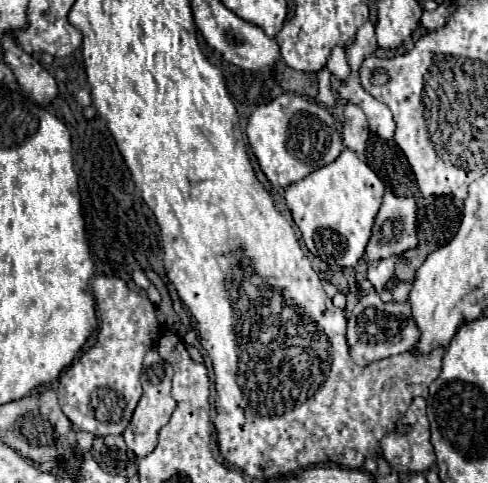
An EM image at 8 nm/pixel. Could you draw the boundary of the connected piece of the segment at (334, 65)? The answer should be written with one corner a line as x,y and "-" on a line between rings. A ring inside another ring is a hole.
333,47
331,49
331,55
329,55
329,61
327,61
327,69
341,81
347,79
349,75
349,67
347,67
347,61
345,61
345,51
341,47

